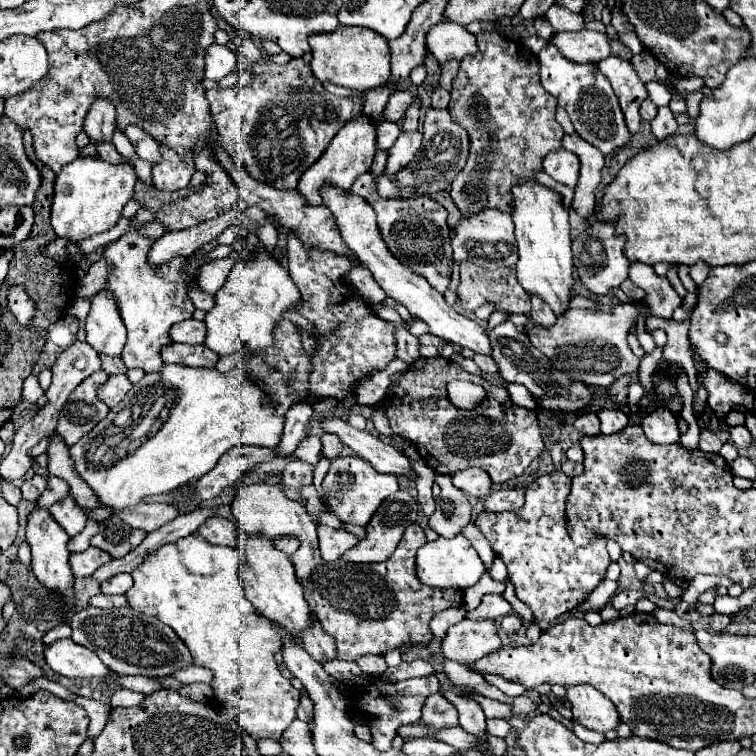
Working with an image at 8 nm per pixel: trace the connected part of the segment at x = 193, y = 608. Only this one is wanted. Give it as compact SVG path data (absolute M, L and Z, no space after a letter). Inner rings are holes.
M195 532L187 538L179 538L175 544L165 544L153 554L147 554L143 562L131 572L135 584L127 592L127 600L133 610L151 614L171 626L175 634L187 644L195 664L213 672L215 680L211 686L215 690L215 700L223 706L223 718L237 720L255 740L279 740L283 730L295 720L301 692L293 688L291 682L277 670L273 652L279 652L281 636L267 622L267 618L259 618L259 614L255 614L255 606L247 602L247 594L243 594L243 582L239 582L241 562L243 556L237 548L209 544L201 534Z

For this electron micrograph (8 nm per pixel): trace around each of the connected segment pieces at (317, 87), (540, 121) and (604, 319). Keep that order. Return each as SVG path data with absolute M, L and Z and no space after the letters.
M293 58L283 66L267 60L259 60L251 66L251 72L253 72L253 80L247 86L205 90L221 144L225 152L233 158L233 162L239 168L245 168L251 178L275 186L277 190L295 190L301 174L325 152L327 144L337 134L337 130L345 122L349 122L351 118L363 112L363 102L359 96L339 98L327 92L323 84L319 84L311 76L309 64L305 64L301 58Z
M479 30L475 38L477 52L459 62L459 70L451 88L449 110L471 136L471 156L465 168L453 180L451 198L463 216L471 216L487 208L511 214L513 212L511 186L515 182L535 180L535 172L541 170L543 158L549 152L561 148L561 138L565 132L561 124L555 120L557 108L555 98L551 98L551 94L541 86L537 58L523 44L513 42L511 38L503 36L497 30Z
M621 302L613 306L613 312L615 314L607 314L603 310L567 310L567 314L557 316L555 326L533 326L525 332L529 336L529 342L539 348L549 360L555 360L555 368L571 374L573 380L591 386L609 386L615 380L639 370L639 358L631 352L627 334L633 330L637 314L649 314L649 310L645 302L639 306Z

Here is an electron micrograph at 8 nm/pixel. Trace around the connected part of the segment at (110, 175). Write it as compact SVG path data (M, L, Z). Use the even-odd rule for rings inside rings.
M97 156L75 158L75 162L69 162L67 166L63 166L63 170L59 170L55 176L55 192L53 192L53 206L51 206L51 226L55 234L59 238L67 238L69 242L79 242L83 238L89 238L91 234L99 234L103 230L113 228L121 218L123 206L133 198L135 182L137 182L137 176L129 162L111 164Z

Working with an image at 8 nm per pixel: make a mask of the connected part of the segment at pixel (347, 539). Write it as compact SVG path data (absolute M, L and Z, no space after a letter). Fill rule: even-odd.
M321 524L317 528L319 552L321 552L321 558L326 562L339 560L345 550L349 550L351 546L357 544L357 536L353 536L345 530L337 530L337 528L329 528L329 526Z

